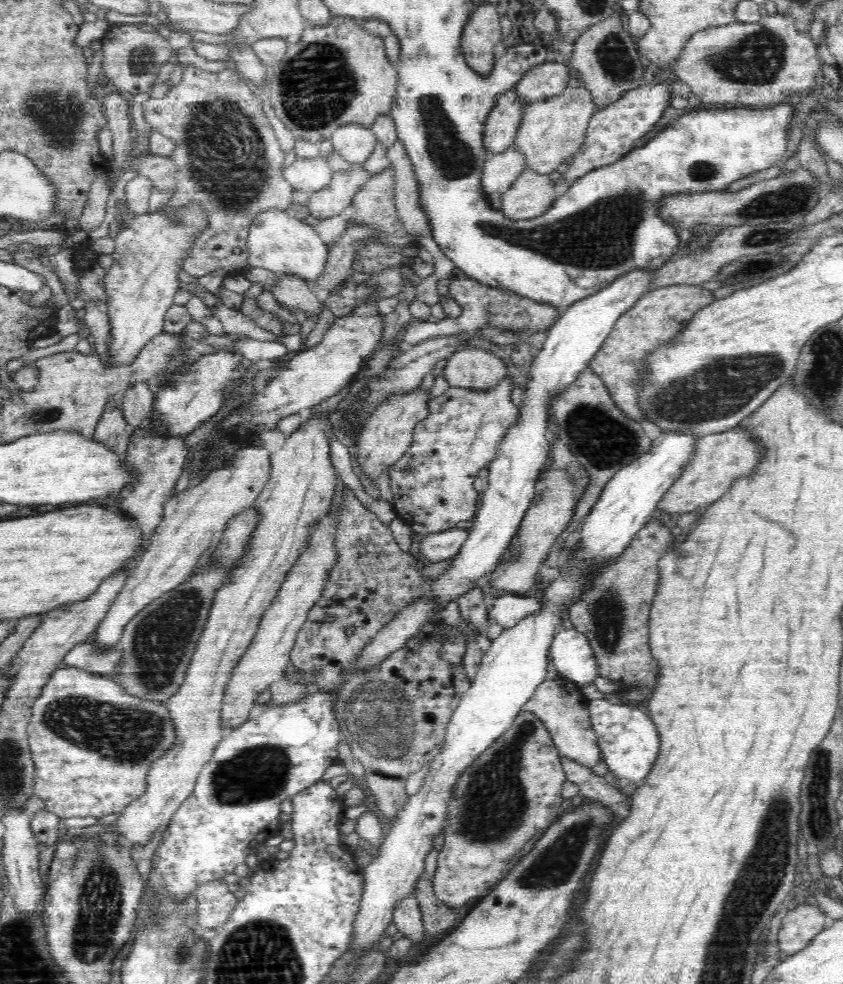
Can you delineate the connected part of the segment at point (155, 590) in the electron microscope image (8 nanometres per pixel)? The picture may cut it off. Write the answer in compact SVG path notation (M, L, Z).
M244 443L231 453L230 462L224 468L212 470L198 485L189 486L185 491L171 497L164 505L164 518L154 532L152 544L139 557L137 566L126 580L126 586L118 592L114 604L93 632L92 643L96 647L114 647L126 624L145 606L186 582L202 554L213 546L228 522L244 508L254 504L270 471L271 454L268 450Z

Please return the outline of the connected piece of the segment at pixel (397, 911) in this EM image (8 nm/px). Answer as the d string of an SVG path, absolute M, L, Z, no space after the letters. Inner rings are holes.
M413 893L407 894L393 908L393 921L399 929L398 935L412 940L412 946L418 946L426 935L421 910Z

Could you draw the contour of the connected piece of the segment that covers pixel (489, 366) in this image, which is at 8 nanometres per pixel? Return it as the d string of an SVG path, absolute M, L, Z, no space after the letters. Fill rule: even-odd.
M479 344L476 348L455 350L445 361L443 372L450 387L485 391L508 375L508 370L490 346Z

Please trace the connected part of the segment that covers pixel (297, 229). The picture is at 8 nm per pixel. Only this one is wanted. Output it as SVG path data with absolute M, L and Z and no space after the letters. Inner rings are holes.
M269 208L254 218L247 236L250 267L266 268L278 276L294 275L302 281L321 278L328 263L328 246L309 221L298 220L284 210Z

